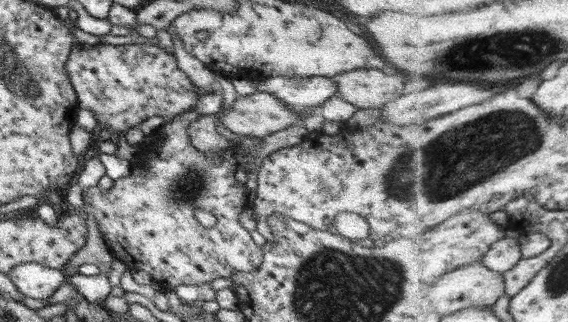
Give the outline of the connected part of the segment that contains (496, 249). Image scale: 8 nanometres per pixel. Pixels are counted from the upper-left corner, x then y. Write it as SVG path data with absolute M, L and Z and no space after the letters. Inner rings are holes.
M506 237L493 244L482 261L488 268L505 273L516 268L522 259L523 248L520 237Z

